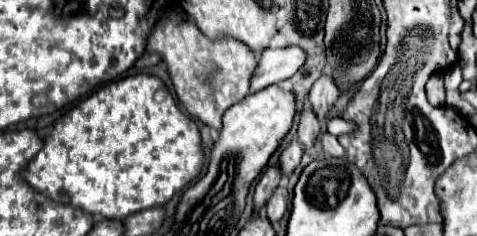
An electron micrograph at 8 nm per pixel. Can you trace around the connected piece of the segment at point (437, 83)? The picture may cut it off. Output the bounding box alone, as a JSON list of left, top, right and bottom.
[427,71,445,107]

